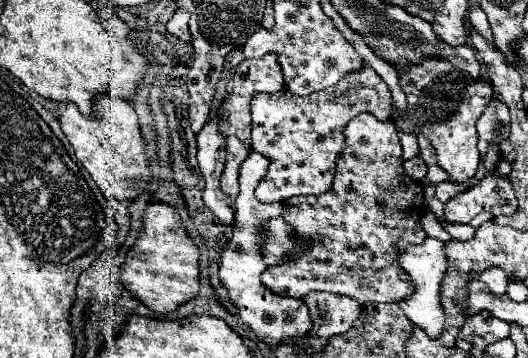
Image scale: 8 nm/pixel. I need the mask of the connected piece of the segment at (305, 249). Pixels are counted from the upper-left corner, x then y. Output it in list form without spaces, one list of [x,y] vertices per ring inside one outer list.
[[[362,114],[356,116],[354,120],[350,120],[350,124],[346,126],[346,152],[338,158],[336,164],[336,176],[334,176],[334,188],[330,192],[324,192],[322,196],[298,196],[298,198],[290,198],[284,202],[284,220],[288,224],[292,224],[294,228],[298,228],[298,248],[300,254],[292,256],[288,262],[280,264],[280,266],[272,266],[262,274],[262,282],[266,284],[266,288],[270,288],[274,294],[282,294],[282,296],[292,296],[292,298],[302,298],[304,294],[312,292],[312,290],[324,290],[324,292],[334,292],[334,294],[346,294],[350,298],[356,298],[362,304],[368,302],[398,302],[398,296],[406,296],[406,292],[410,292],[410,282],[406,280],[406,274],[402,272],[402,268],[398,268],[398,264],[394,264],[394,256],[398,256],[398,252],[402,248],[406,248],[406,244],[422,244],[422,240],[426,238],[426,232],[420,226],[420,218],[426,212],[426,204],[424,204],[424,190],[418,186],[418,182],[414,182],[410,176],[406,176],[404,170],[404,160],[402,160],[402,148],[400,148],[400,140],[396,134],[396,128],[392,122],[378,122],[374,120],[374,116],[370,114]]]

